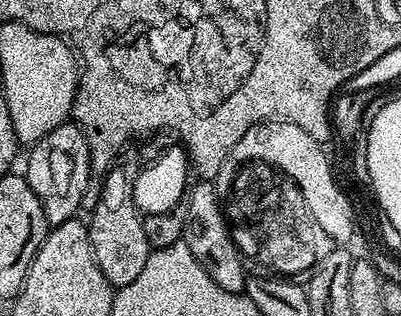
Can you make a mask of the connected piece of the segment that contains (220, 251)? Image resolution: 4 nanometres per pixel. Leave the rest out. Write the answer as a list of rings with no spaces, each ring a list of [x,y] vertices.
[[[197,182],[197,185],[192,185],[187,196],[189,209],[184,209],[183,212],[187,221],[183,243],[189,247],[191,254],[195,254],[203,270],[207,270],[207,274],[211,274],[211,278],[219,282],[219,286],[223,286],[223,290],[244,293],[247,271],[245,272],[245,264],[241,261],[241,252],[225,225],[225,212],[221,209],[221,200],[217,195],[218,189],[212,183]]]

